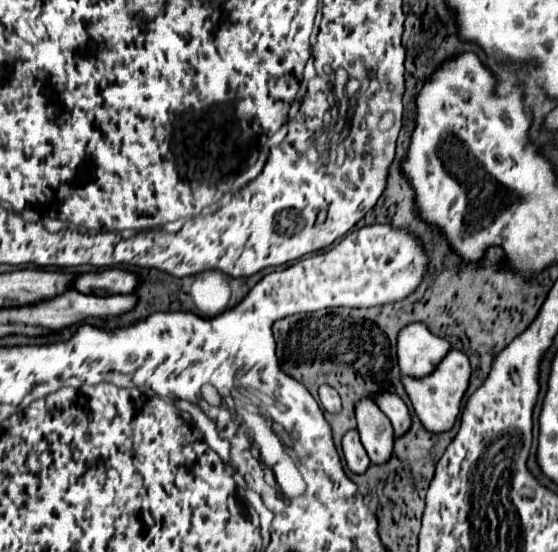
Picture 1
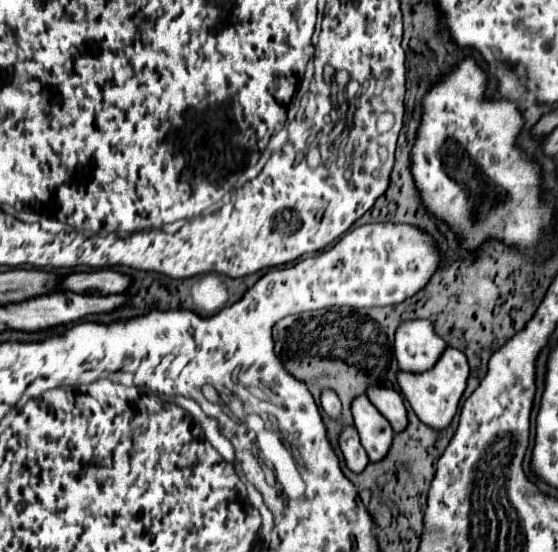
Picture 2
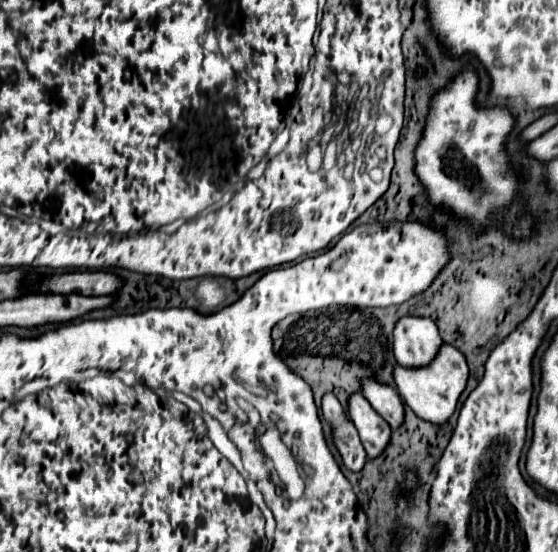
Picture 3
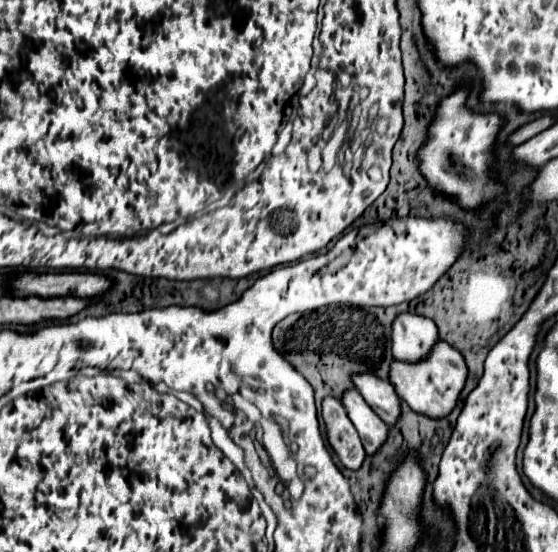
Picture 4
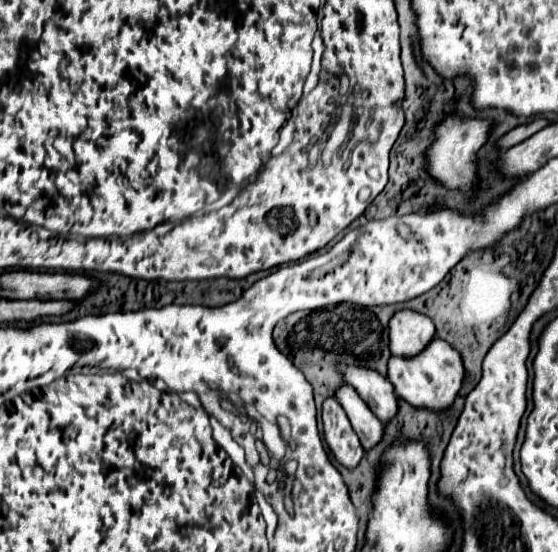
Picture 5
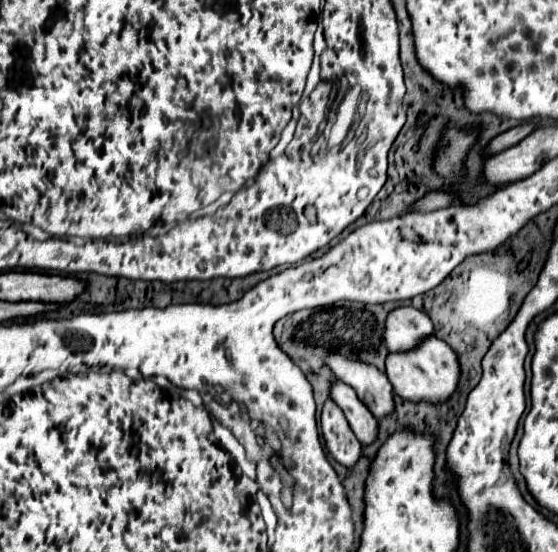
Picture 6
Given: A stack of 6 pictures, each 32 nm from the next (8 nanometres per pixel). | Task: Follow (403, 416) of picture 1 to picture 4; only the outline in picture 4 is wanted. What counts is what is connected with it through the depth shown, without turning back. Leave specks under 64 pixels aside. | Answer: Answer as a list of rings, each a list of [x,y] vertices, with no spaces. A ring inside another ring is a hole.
[[[354,372],[352,384],[362,392],[362,398],[386,424],[394,424],[398,420],[400,398],[388,380],[380,380],[374,372]]]

